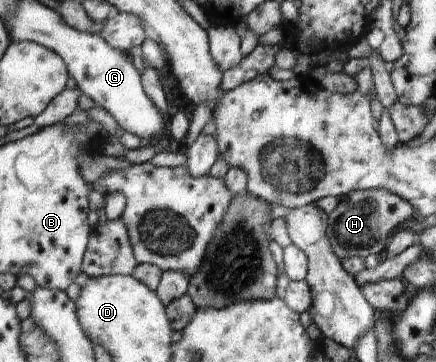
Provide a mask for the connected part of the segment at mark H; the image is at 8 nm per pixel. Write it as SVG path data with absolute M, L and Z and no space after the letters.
M385 189L351 191L340 198L335 210L328 214L328 239L333 252L343 260L345 257L363 257L385 253L393 232L415 214L412 206L399 195Z

